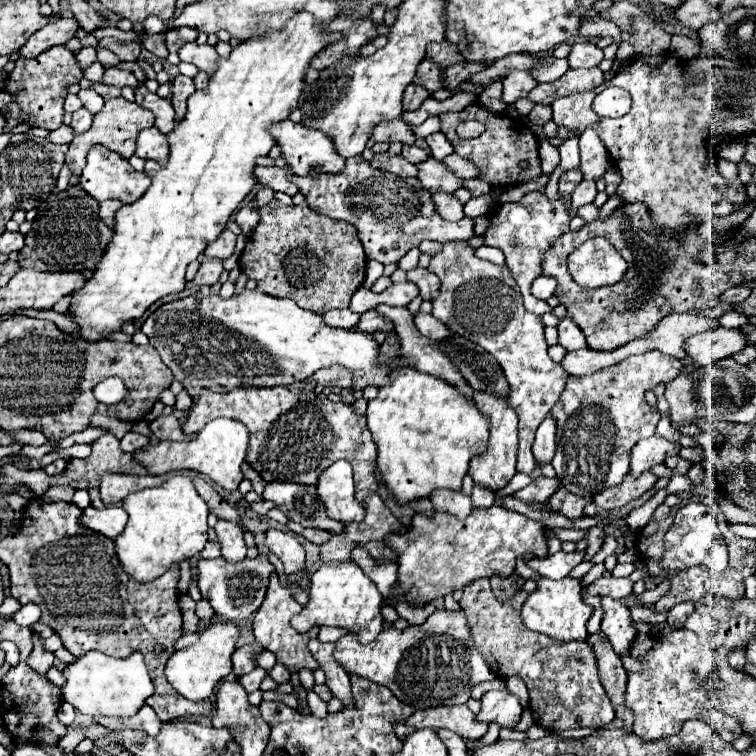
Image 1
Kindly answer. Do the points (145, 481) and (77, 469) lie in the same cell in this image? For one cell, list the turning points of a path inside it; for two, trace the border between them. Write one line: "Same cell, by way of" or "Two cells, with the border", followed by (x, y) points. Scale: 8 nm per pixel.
Two cells, with the border (105, 505), (105, 502), (102, 500), (102, 497), (99, 496), (99, 485), (101, 479), (105, 475), (111, 473), (136, 476), (147, 475)

